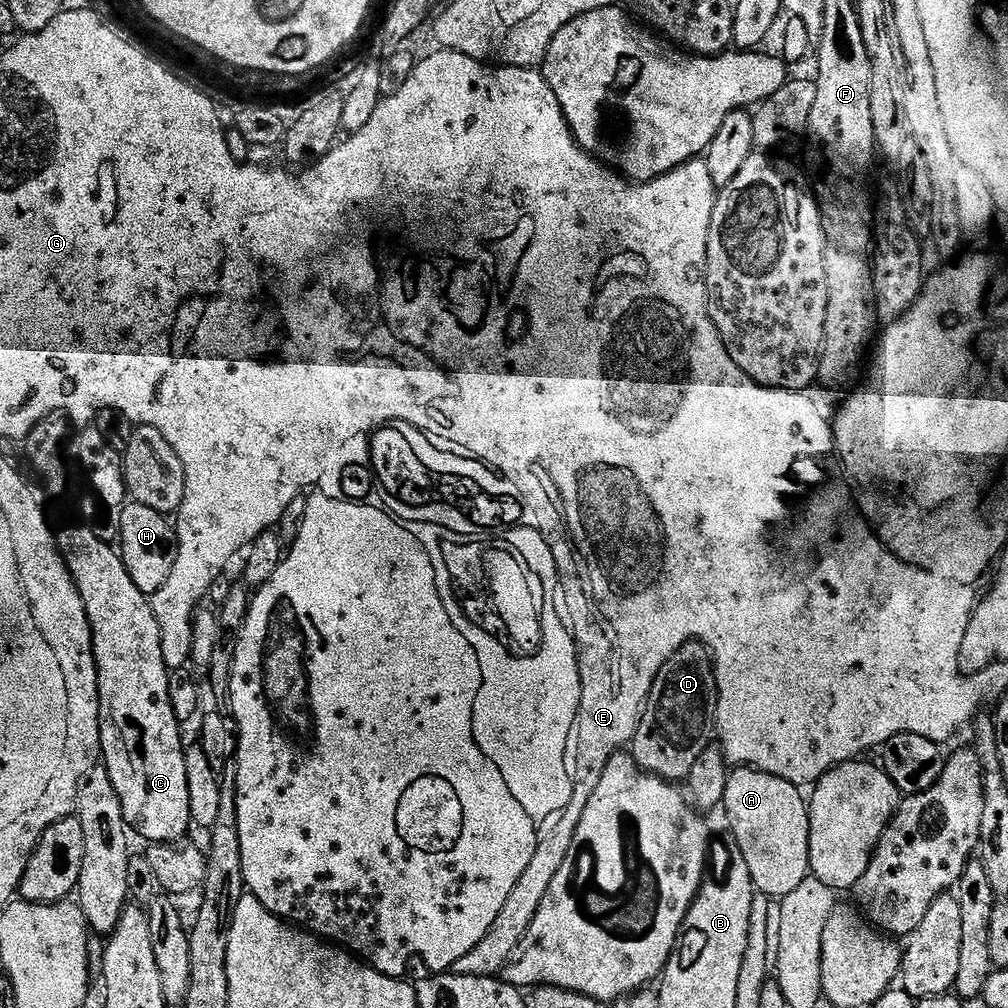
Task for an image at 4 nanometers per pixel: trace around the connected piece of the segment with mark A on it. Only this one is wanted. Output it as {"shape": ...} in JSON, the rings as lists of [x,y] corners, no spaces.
{"shape":[[[740,766],[729,773],[721,802],[722,810],[726,812],[726,822],[738,846],[737,853],[748,864],[756,890],[761,895],[776,900],[794,892],[810,874],[808,809],[807,801],[805,797],[802,798],[800,792],[801,789],[797,785],[786,779]]]}

